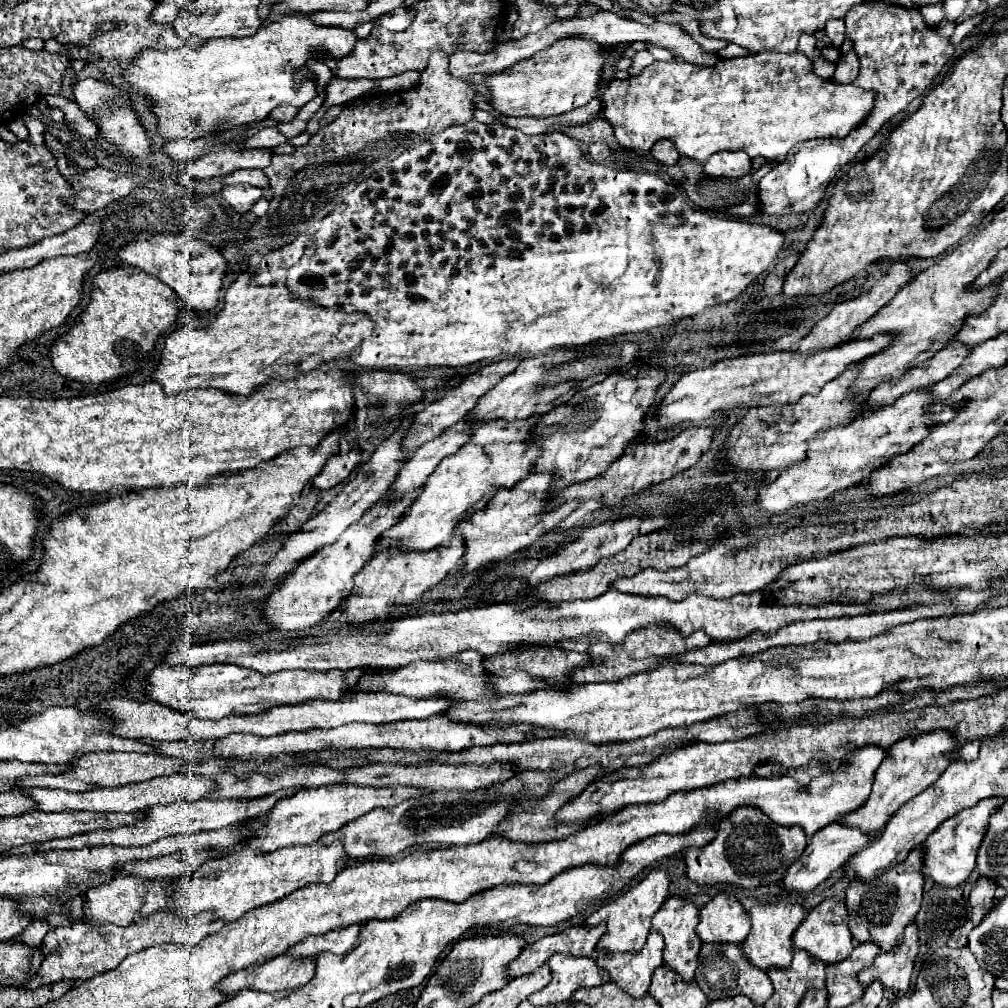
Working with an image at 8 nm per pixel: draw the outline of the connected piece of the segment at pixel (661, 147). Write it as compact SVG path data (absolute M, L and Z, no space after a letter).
M660 139L660 143L656 143L650 153L652 153L652 157L656 161L660 161L664 165L674 165L676 159L678 159L678 155L680 155L676 151L676 147L672 147L672 143L668 143L668 139Z

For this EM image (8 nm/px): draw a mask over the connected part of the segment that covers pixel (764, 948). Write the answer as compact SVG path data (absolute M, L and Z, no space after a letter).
M778 903L778 905L758 905L748 911L750 921L752 921L752 931L742 943L742 951L746 959L758 967L758 969L768 969L768 967L788 967L792 961L792 933L794 929L802 923L806 917L804 909L800 905L790 905L790 903Z

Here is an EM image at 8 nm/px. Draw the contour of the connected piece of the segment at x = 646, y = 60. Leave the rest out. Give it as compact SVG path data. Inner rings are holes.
M638 51L636 55L634 55L634 63L632 63L632 67L630 67L630 75L636 75L636 73L640 73L646 65L650 65L654 61L654 57L648 53L648 51Z

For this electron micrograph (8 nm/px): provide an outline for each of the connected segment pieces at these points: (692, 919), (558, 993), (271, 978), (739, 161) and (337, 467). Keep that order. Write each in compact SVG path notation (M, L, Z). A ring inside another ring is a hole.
M670 897L666 899L666 903L658 909L658 913L652 917L652 929L658 931L664 937L664 967L676 971L684 983L692 983L694 981L694 971L698 965L698 951L702 947L698 935L696 935L696 925L698 925L698 909L694 903L678 899L678 897Z
M554 955L550 961L552 981L540 993L532 993L528 1001L532 1005L556 1005L568 1001L580 987L596 987L610 981L608 971L598 969L592 957Z
M284 953L264 961L262 965L252 965L248 969L231 973L220 982L220 989L226 996L232 996L240 989L254 989L264 993L290 991L306 985L312 975L312 959L292 959Z
M744 151L736 153L716 153L704 163L704 173L710 177L726 177L726 179L740 179L752 171L750 157Z
M360 447L350 449L348 453L336 453L326 461L324 469L314 477L312 483L318 489L330 489L330 487L342 483L354 471L354 467L360 461L362 461L362 449Z

